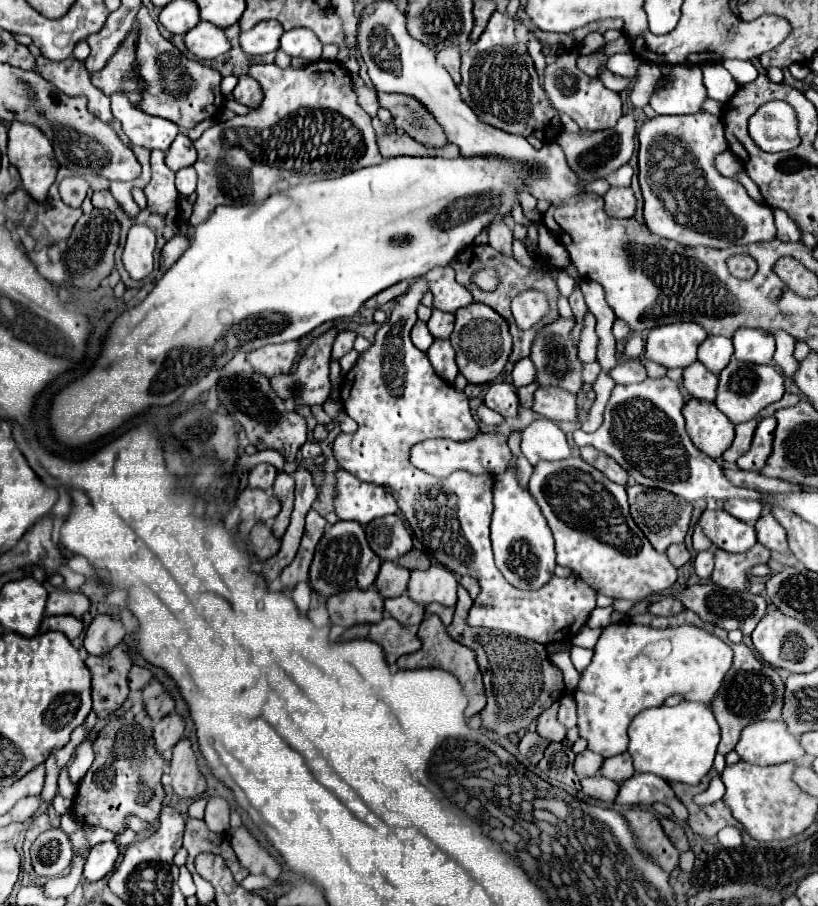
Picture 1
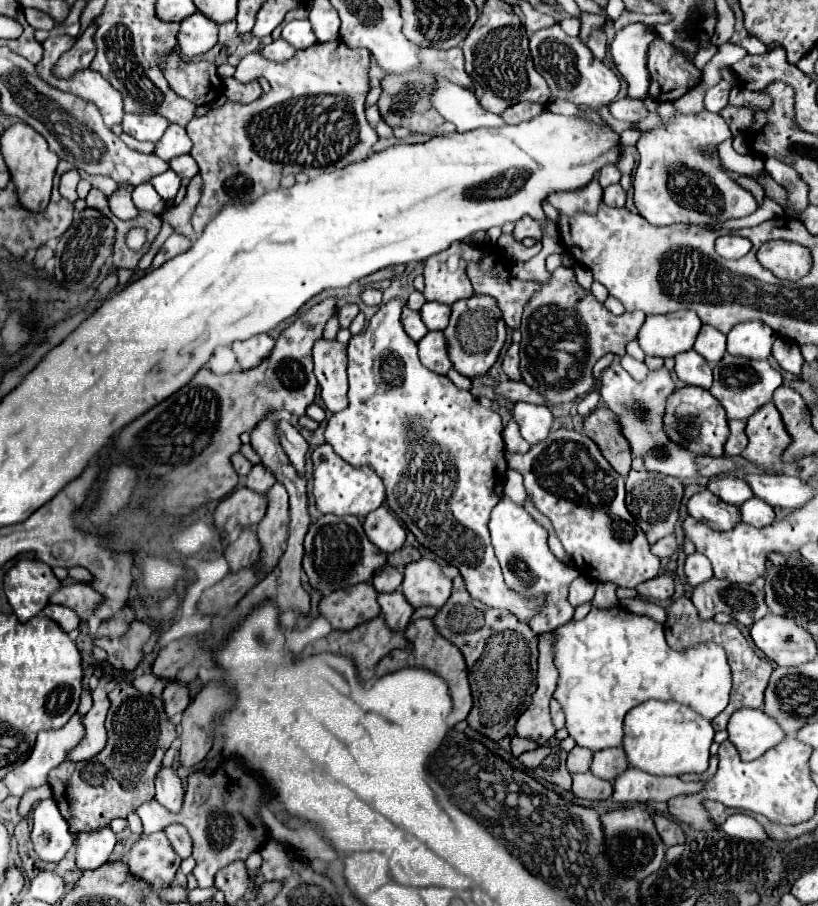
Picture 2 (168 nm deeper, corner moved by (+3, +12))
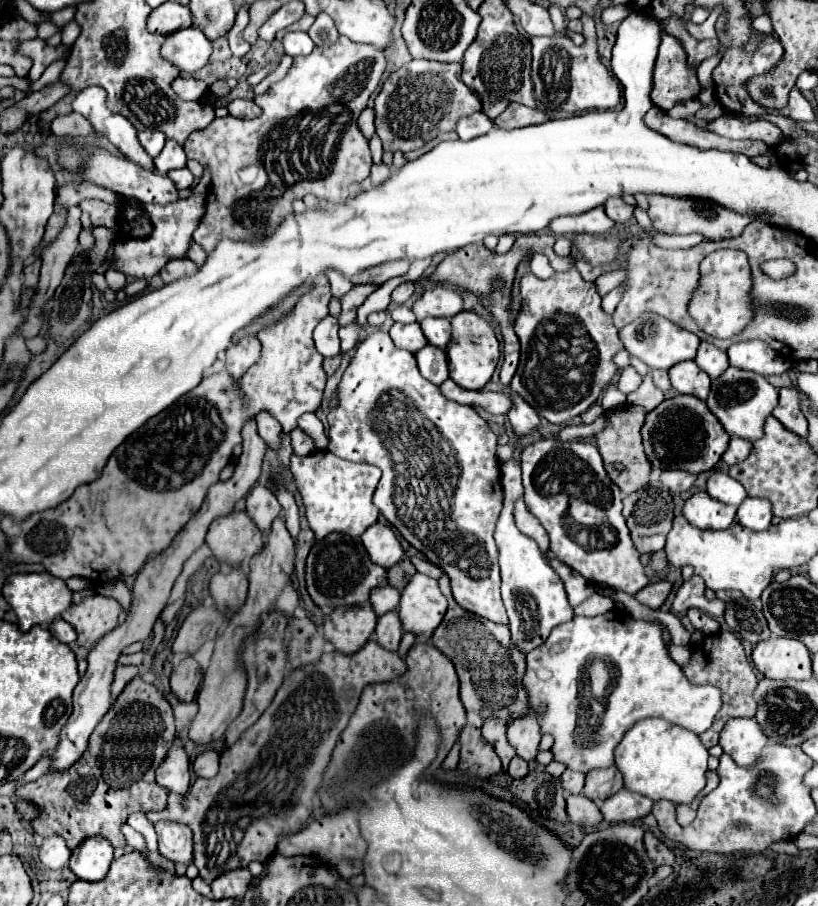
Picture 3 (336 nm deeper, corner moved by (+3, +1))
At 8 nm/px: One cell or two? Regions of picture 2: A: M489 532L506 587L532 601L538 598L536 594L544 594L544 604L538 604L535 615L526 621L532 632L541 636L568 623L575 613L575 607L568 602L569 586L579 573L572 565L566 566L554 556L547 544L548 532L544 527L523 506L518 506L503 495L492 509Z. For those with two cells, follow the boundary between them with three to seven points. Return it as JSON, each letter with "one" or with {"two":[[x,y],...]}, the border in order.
{"A":"one"}

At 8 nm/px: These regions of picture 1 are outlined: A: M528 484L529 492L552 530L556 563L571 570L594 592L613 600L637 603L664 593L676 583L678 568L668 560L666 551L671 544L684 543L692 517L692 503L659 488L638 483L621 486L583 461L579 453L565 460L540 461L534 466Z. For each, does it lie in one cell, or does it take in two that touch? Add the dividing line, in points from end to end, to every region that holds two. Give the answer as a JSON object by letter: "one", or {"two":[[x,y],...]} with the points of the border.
{"A":{"two":[[626,486],[625,492],[629,513],[634,523],[655,550],[665,553]]}}

